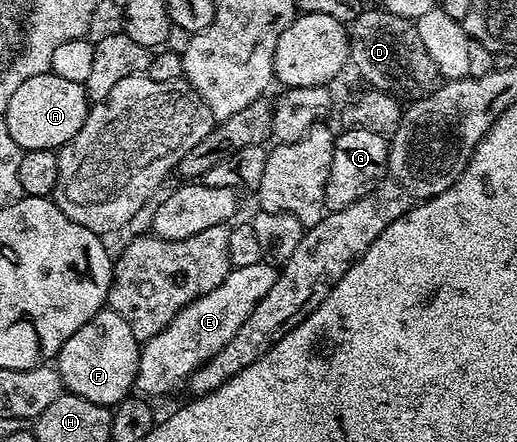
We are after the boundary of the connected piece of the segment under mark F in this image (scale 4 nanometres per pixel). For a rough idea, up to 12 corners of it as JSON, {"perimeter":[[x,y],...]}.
{"perimeter":[[106,307],[63,343],[68,392],[112,407],[134,392],[141,345]]}

